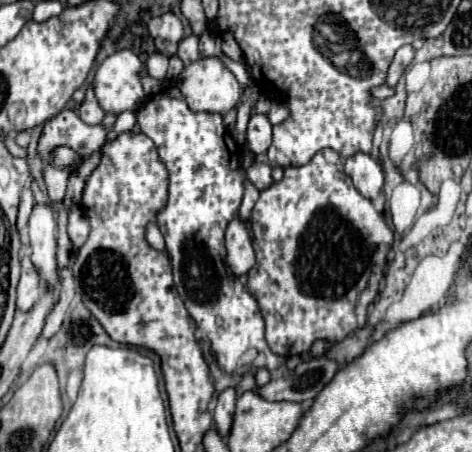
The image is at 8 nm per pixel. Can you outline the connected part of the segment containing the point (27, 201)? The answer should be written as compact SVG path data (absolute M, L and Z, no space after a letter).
M26 185L22 193L24 193L24 195L22 195L22 199L20 199L20 211L18 211L18 229L26 227L28 217L30 217L30 211L32 211L32 205L34 205L34 195L32 195L30 185Z

